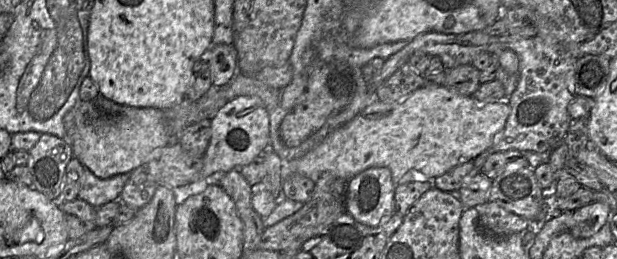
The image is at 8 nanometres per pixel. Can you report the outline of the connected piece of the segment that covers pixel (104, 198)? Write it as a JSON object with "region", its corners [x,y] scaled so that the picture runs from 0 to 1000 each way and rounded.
{"region":[[[235,641],[216,660],[191,672],[175,691],[156,683],[143,649],[136,645],[130,683],[130,730],[126,764],[139,776],[152,803],[159,803],[175,780],[194,768],[196,737],[217,664],[235,656]]]}

